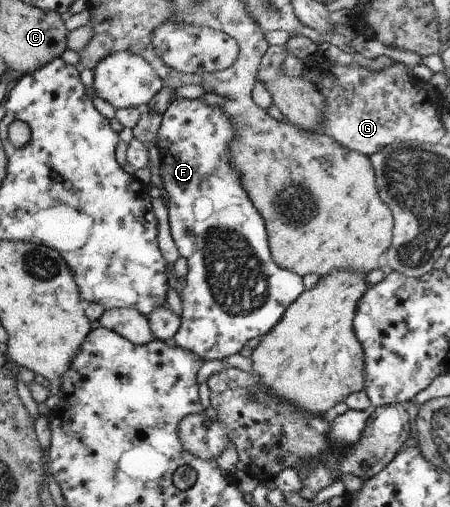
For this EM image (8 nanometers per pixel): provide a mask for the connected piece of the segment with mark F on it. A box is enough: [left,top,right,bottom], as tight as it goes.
[156,98,304,361]

